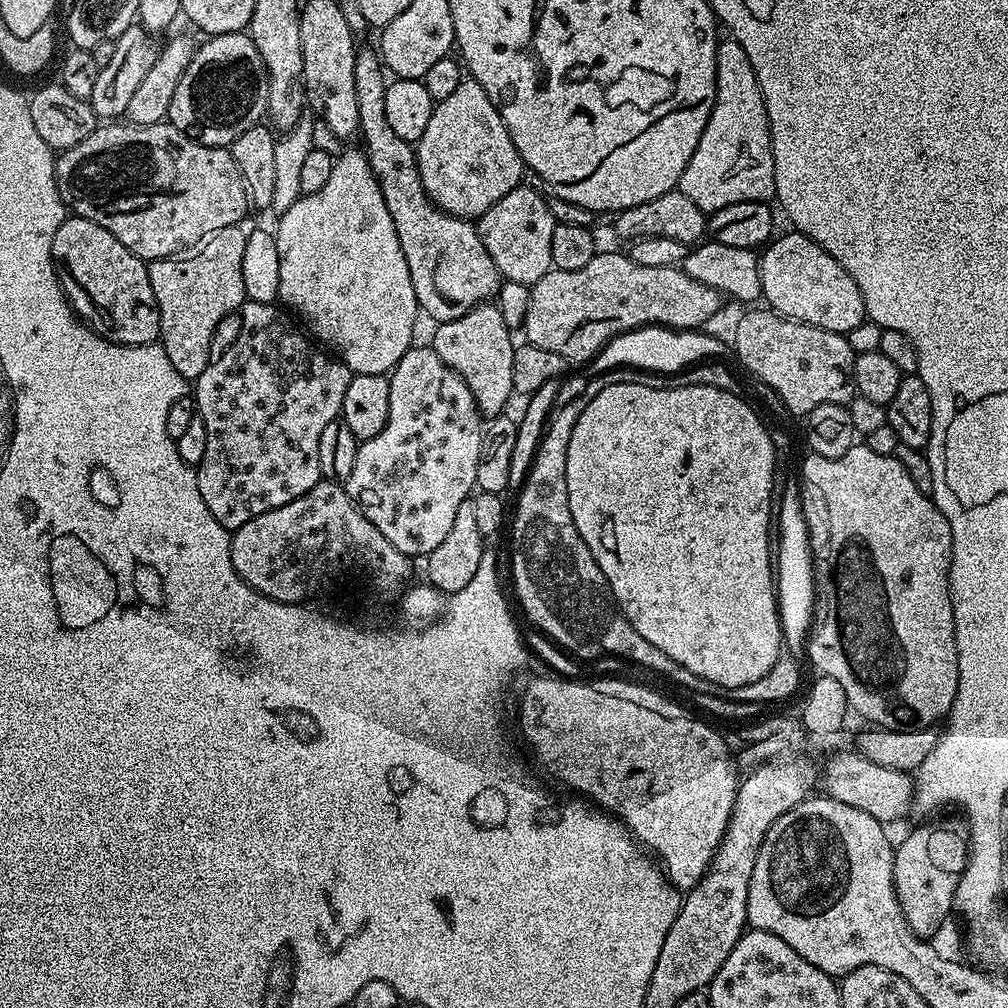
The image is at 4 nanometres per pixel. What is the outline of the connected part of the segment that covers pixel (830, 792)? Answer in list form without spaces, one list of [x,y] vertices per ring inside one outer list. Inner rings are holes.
[[[852,750],[840,756],[832,756],[822,768],[822,780],[826,787],[826,795],[838,802],[846,802],[846,806],[854,806],[858,810],[866,810],[881,824],[891,825],[891,820],[900,820],[914,804],[914,780],[907,772],[890,770],[886,766],[878,766],[878,762],[870,762],[861,756],[859,751]]]

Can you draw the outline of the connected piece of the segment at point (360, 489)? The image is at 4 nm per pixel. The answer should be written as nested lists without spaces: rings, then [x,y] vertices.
[[[413,346],[409,348],[406,354],[396,363],[388,376],[388,385],[390,386],[390,414],[386,414],[386,426],[382,426],[382,434],[374,434],[374,438],[363,441],[358,450],[358,458],[354,458],[354,470],[350,470],[350,478],[347,482],[348,497],[350,497],[358,506],[358,510],[370,522],[374,522],[374,527],[378,529],[378,534],[386,538],[402,554],[409,558],[426,558],[435,548],[446,538],[446,533],[450,531],[450,526],[454,523],[454,514],[458,514],[458,506],[473,495],[476,488],[476,471],[478,470],[478,454],[484,441],[484,428],[482,427],[482,413],[476,406],[474,394],[470,394],[470,386],[438,354],[431,346]]]

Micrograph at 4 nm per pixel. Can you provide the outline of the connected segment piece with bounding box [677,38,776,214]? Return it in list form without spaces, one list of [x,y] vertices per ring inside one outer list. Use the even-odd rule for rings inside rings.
[[[725,38],[717,43],[715,76],[715,104],[698,146],[677,184],[678,190],[705,214],[738,202],[766,202],[776,191],[772,135],[764,95],[746,50],[736,40]]]

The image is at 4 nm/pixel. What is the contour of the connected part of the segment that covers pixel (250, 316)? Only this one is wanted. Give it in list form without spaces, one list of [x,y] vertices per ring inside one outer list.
[[[251,302],[241,304],[238,309],[240,333],[233,338],[232,345],[221,356],[219,353],[215,359],[208,363],[206,370],[202,370],[202,374],[194,382],[194,388],[196,388],[194,403],[198,415],[206,426],[206,434],[208,435],[206,454],[202,454],[202,462],[196,468],[198,494],[202,494],[202,502],[206,502],[210,514],[214,514],[214,518],[218,518],[218,522],[222,522],[222,526],[229,530],[246,526],[246,522],[250,522],[250,518],[258,518],[258,514],[266,514],[270,510],[278,510],[282,506],[286,506],[286,502],[294,502],[294,498],[306,494],[306,490],[310,490],[310,486],[314,486],[322,479],[318,466],[318,441],[322,439],[322,430],[326,430],[326,426],[330,426],[330,422],[334,422],[340,416],[342,398],[346,398],[346,386],[350,386],[354,375],[341,360],[333,358],[327,351],[317,347],[303,331],[300,333],[283,314],[285,315],[276,304],[254,304]]]

